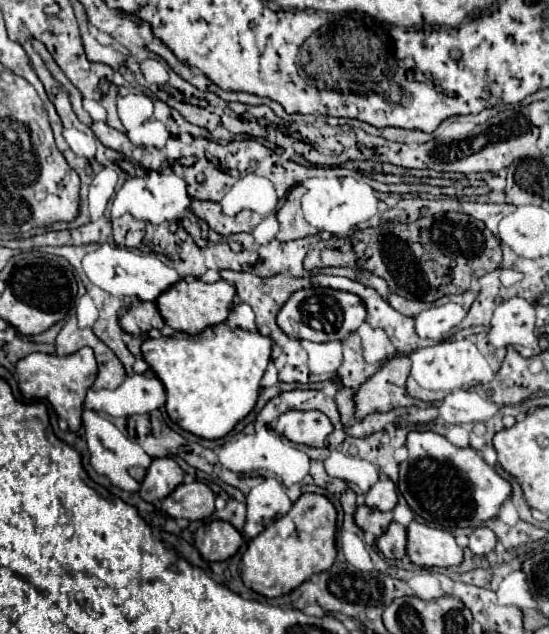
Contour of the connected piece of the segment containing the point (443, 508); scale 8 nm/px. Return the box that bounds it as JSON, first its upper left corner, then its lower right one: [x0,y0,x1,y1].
[398,431,510,529]

